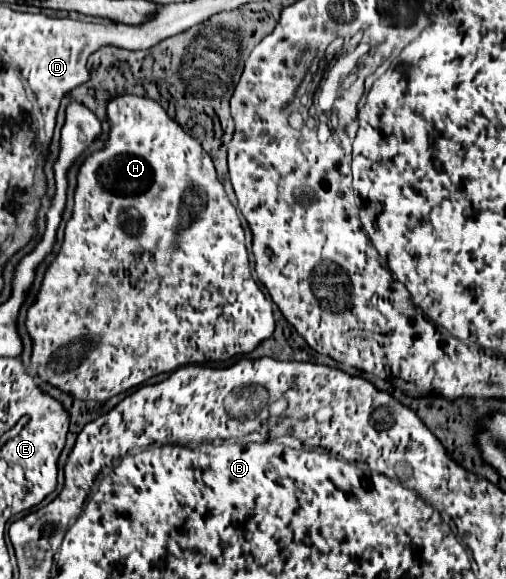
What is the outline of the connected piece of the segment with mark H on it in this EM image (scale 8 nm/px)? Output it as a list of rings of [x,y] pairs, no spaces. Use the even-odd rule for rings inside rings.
[[[121,93],[107,101],[107,121],[109,121],[109,137],[105,139],[103,149],[91,153],[81,165],[77,173],[77,187],[73,195],[73,211],[85,209],[93,211],[93,215],[83,215],[81,221],[69,221],[65,227],[65,241],[61,245],[61,251],[55,255],[55,259],[49,263],[41,289],[33,301],[33,305],[27,309],[25,329],[33,341],[31,351],[31,363],[37,367],[37,373],[41,379],[51,383],[53,387],[61,389],[63,393],[73,395],[73,399],[79,401],[107,401],[119,393],[125,393],[129,389],[139,387],[147,379],[159,375],[159,373],[171,373],[185,365],[201,365],[209,361],[227,361],[235,355],[247,355],[251,353],[261,341],[269,339],[275,331],[275,319],[271,301],[265,299],[263,291],[255,283],[254,276],[249,265],[251,250],[245,245],[245,233],[235,207],[225,195],[225,189],[215,173],[213,161],[209,153],[201,147],[197,139],[193,139],[189,133],[183,131],[183,127],[167,115],[167,111],[161,107],[161,103],[139,97],[133,93]],[[93,177],[99,177],[99,187],[89,185]]]

